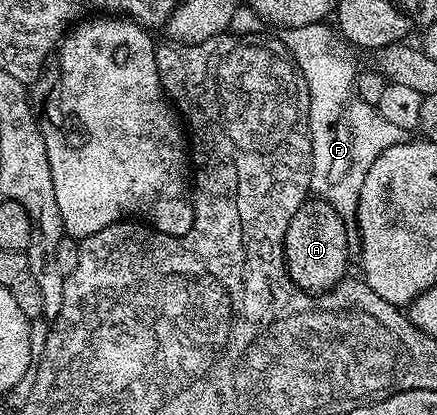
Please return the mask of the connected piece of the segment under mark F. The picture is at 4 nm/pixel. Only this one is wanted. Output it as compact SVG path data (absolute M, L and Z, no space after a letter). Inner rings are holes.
M328 22L282 27L279 35L285 42L284 50L301 70L309 86L309 136L313 146L309 190L316 198L332 205L341 219L356 220L359 189L363 185L363 177L367 177L367 169L371 169L371 165L375 165L375 157L391 149L391 145L410 142L411 133L399 129L399 125L391 125L391 121L387 121L374 104L359 97L349 99L349 91L351 95L359 71L353 68L347 56L333 51L338 40Z

